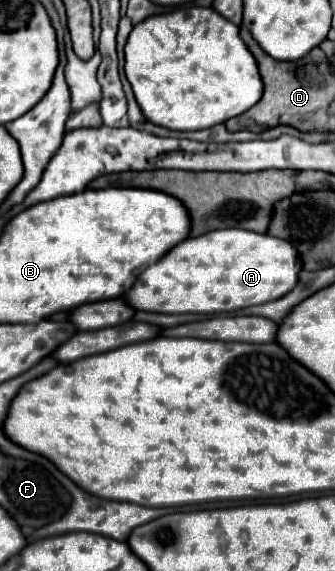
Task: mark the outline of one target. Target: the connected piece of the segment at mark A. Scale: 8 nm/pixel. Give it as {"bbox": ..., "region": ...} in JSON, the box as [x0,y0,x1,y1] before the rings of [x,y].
{"bbox":[124,229,302,313],"region":[[[216,229],[180,241],[160,261],[148,265],[124,301],[136,311],[150,313],[226,313],[284,297],[294,289],[300,269],[302,261],[288,241],[246,229]]]}

